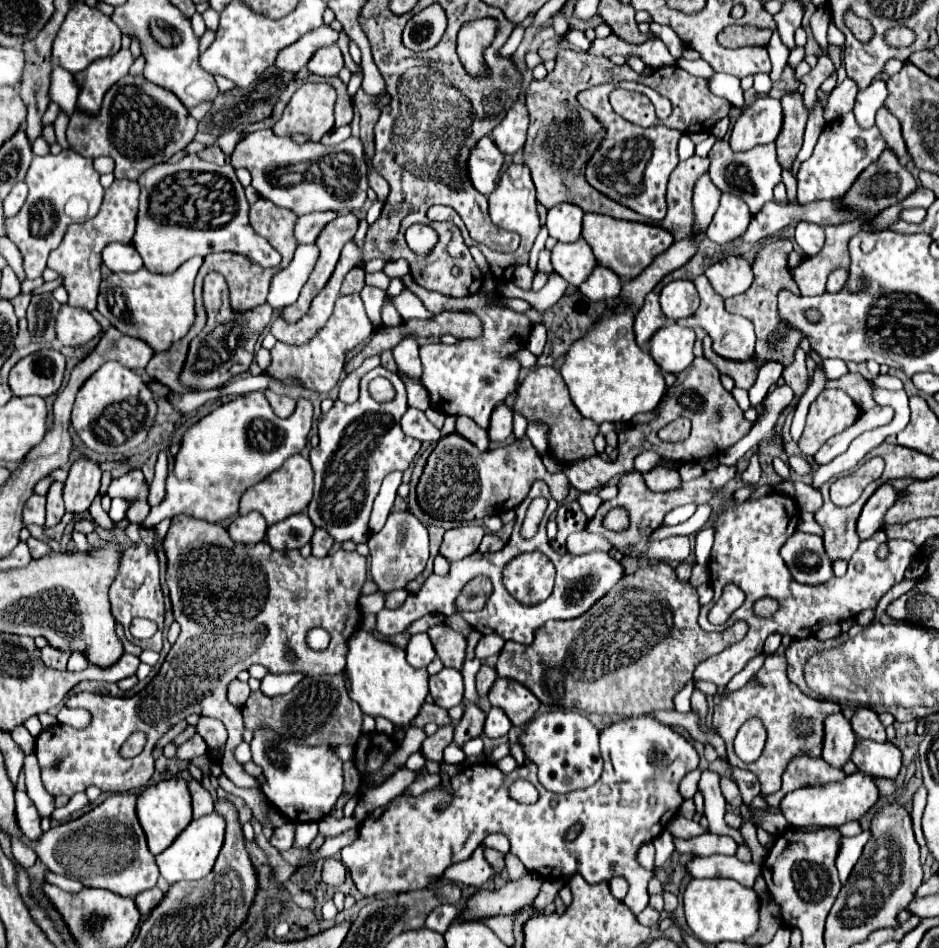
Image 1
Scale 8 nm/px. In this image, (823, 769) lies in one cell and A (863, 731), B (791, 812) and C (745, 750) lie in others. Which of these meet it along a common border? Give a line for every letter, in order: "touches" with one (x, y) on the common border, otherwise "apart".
A: apart
B: touches (810, 785)
C: apart

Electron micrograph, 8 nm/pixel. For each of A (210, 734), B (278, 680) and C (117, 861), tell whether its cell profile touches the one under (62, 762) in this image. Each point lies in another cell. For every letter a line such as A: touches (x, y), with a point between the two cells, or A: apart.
A: touches (223, 725)
B: touches (288, 672)
C: touches (122, 793)

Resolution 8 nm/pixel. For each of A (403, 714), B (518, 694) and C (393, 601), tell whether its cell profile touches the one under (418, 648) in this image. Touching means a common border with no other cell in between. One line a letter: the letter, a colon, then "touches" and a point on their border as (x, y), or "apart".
A: touches (410, 663)
B: apart
C: apart

